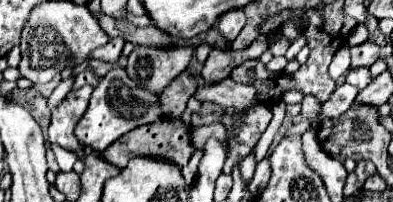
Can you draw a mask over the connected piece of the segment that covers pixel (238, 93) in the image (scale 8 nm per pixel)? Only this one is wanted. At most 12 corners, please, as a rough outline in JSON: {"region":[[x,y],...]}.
{"region":[[200,74],[194,96],[200,102],[246,110],[258,102],[252,84],[232,78],[206,86]]}

